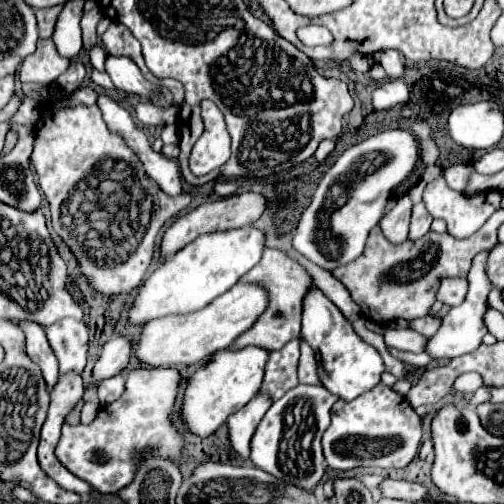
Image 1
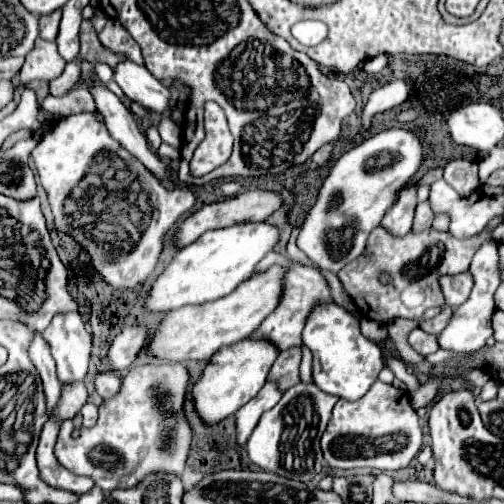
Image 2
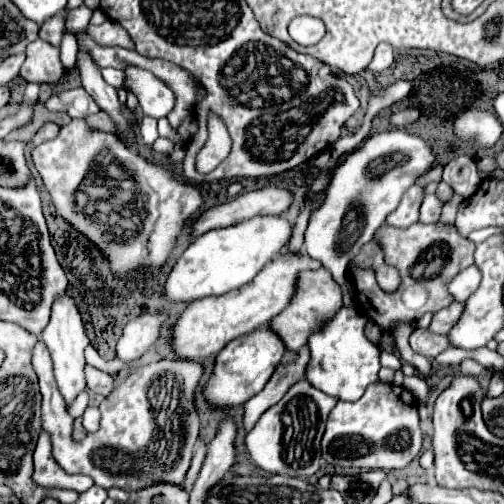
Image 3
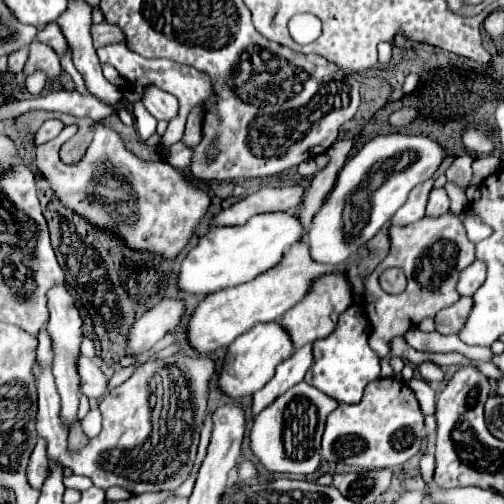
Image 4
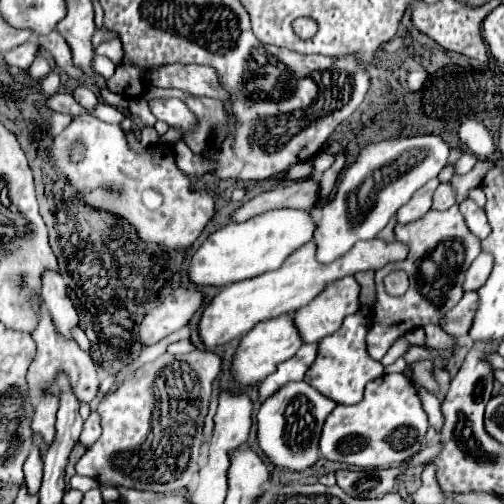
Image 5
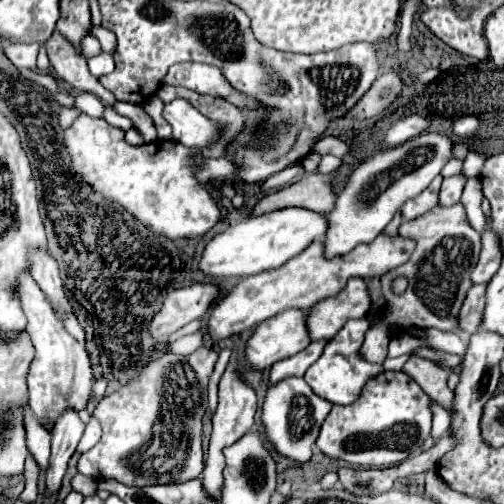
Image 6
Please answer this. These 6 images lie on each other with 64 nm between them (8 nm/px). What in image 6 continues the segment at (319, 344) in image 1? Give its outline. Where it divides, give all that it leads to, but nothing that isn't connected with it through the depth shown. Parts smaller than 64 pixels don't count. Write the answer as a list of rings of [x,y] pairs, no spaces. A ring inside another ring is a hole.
[[[368,318],[348,320],[348,324],[332,340],[328,340],[322,356],[304,374],[304,380],[314,390],[316,396],[320,396],[332,404],[352,404],[360,396],[364,382],[382,372],[382,364],[370,364],[358,356],[360,344],[364,340],[364,332],[368,328],[370,328]]]

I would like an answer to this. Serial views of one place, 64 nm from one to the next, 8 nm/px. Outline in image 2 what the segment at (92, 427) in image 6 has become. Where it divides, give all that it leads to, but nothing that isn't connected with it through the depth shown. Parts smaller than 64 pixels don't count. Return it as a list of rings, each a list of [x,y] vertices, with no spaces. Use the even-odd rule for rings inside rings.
[[[86,404],[82,408],[82,416],[84,416],[84,426],[92,428],[96,424],[96,420],[98,420],[98,408],[94,404]]]

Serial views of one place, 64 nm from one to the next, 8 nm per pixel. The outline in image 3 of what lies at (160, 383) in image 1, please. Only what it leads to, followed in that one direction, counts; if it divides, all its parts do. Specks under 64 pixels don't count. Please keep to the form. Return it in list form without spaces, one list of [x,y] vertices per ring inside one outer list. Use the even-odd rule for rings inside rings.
[[[38,342],[34,348],[32,356],[34,370],[40,380],[40,394],[42,394],[42,430],[50,434],[52,440],[52,456],[56,464],[66,470],[68,474],[86,474],[94,480],[96,486],[100,488],[122,488],[122,490],[142,490],[160,482],[166,484],[182,484],[190,460],[192,460],[192,450],[198,440],[198,410],[194,406],[194,392],[200,384],[200,378],[204,374],[204,366],[194,360],[162,360],[156,364],[148,364],[138,368],[136,372],[130,372],[126,380],[122,380],[110,396],[106,396],[99,406],[101,413],[100,430],[94,433],[88,433],[82,442],[74,442],[72,438],[72,417],[66,410],[65,401],[58,392],[58,386],[54,376],[52,376],[52,360],[48,356],[46,344]],[[172,372],[178,378],[178,384],[184,392],[182,406],[186,406],[186,424],[188,426],[188,444],[182,446],[178,460],[162,468],[154,462],[154,456],[148,452],[148,444],[154,440],[154,416],[150,410],[148,402],[148,388],[154,376],[162,376]]]

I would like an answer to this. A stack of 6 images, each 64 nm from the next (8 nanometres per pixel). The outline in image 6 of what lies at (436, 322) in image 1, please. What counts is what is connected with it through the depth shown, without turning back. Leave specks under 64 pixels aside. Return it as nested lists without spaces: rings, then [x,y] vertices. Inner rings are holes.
[[[476,284],[470,288],[464,308],[460,310],[460,330],[466,334],[474,334],[480,328],[482,316],[484,316],[484,294],[488,284]]]

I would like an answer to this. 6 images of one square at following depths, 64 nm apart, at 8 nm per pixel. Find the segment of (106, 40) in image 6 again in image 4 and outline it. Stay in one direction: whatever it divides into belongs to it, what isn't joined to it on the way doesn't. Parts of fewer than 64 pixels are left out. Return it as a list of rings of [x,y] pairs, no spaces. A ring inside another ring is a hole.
[[[126,44],[102,46],[102,48],[96,50],[96,53],[98,58],[100,58],[100,62],[112,64],[112,66],[114,66],[122,76],[126,76],[132,84],[138,84],[138,86],[148,86],[148,84],[152,84],[152,86],[158,86],[160,90],[166,90],[166,92],[178,96],[178,100],[180,100],[180,116],[176,116],[176,120],[170,120],[170,124],[168,124],[164,136],[160,138],[160,144],[158,144],[160,150],[168,150],[172,144],[180,142],[180,140],[182,140],[182,134],[184,134],[186,116],[188,116],[188,112],[192,110],[192,106],[196,106],[198,102],[204,102],[204,100],[208,100],[208,98],[214,96],[214,92],[212,92],[212,90],[214,90],[214,88],[212,88],[212,80],[208,78],[208,74],[206,74],[206,72],[200,72],[200,70],[196,70],[196,68],[192,68],[192,66],[184,66],[184,64],[170,62],[170,60],[164,60],[164,58],[160,58],[160,60],[142,58],[142,56],[130,52],[130,50],[126,48]]]

